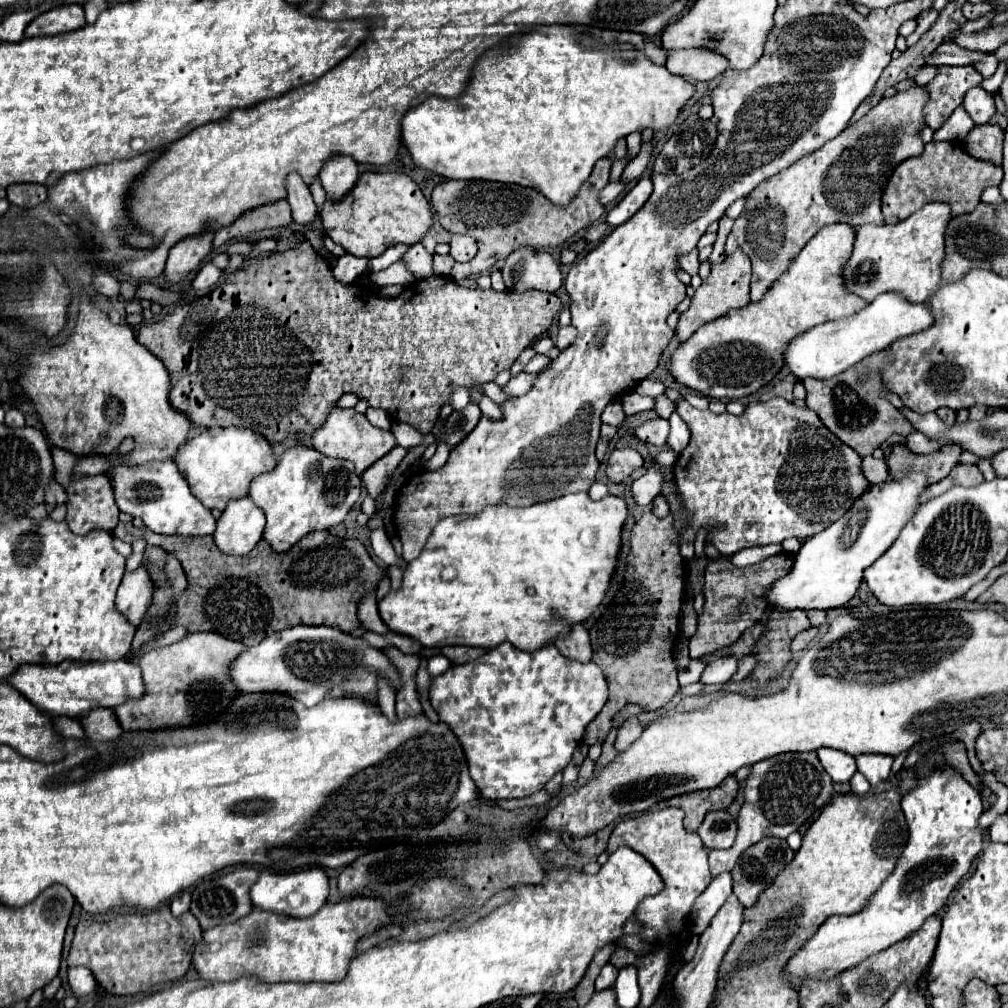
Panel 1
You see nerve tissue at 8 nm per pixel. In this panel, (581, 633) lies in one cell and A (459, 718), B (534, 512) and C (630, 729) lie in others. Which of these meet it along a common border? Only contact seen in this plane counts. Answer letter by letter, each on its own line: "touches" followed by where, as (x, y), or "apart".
A: touches (568, 656)
B: touches (567, 632)
C: apart

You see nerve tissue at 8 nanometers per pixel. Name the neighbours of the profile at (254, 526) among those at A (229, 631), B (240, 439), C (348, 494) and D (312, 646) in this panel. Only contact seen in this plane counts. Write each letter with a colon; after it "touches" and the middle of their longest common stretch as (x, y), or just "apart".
A: touches (231, 554)
B: touches (234, 498)
C: touches (262, 512)
D: apart

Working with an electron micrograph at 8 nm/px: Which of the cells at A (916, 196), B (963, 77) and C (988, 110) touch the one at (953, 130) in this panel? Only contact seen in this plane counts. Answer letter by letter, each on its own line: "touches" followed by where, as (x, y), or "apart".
A: touches (944, 141)
B: touches (948, 117)
C: touches (968, 115)

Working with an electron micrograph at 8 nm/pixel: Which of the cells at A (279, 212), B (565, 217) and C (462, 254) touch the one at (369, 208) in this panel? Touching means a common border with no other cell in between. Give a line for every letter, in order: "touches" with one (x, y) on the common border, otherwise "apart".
A: apart
B: touches (432, 211)
C: apart

